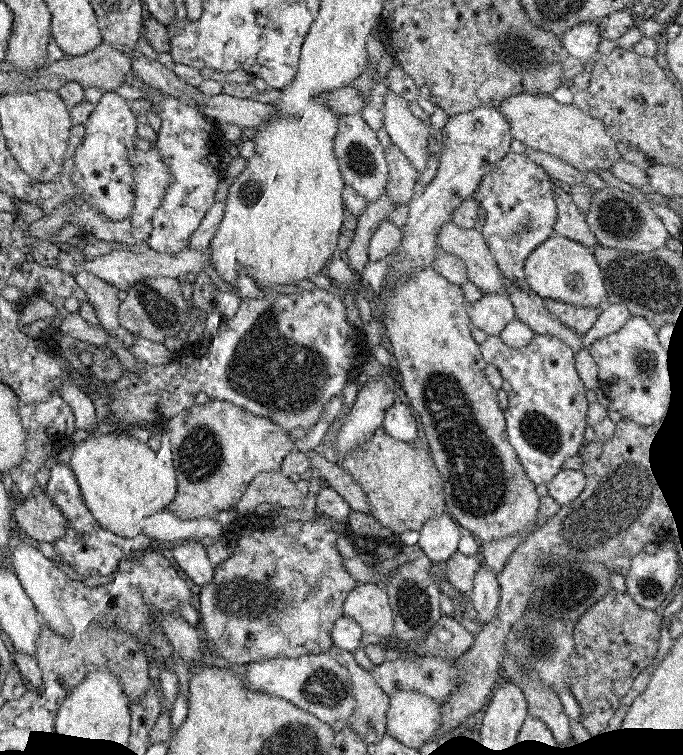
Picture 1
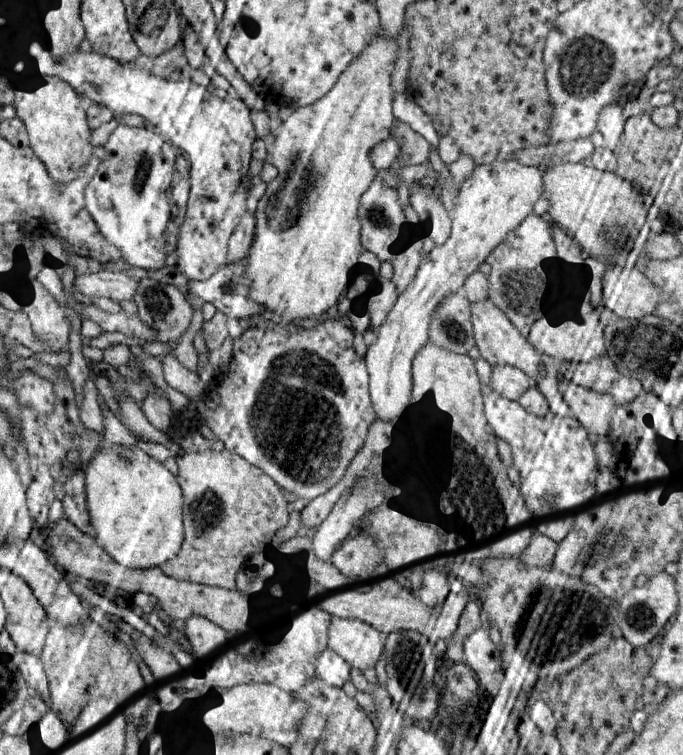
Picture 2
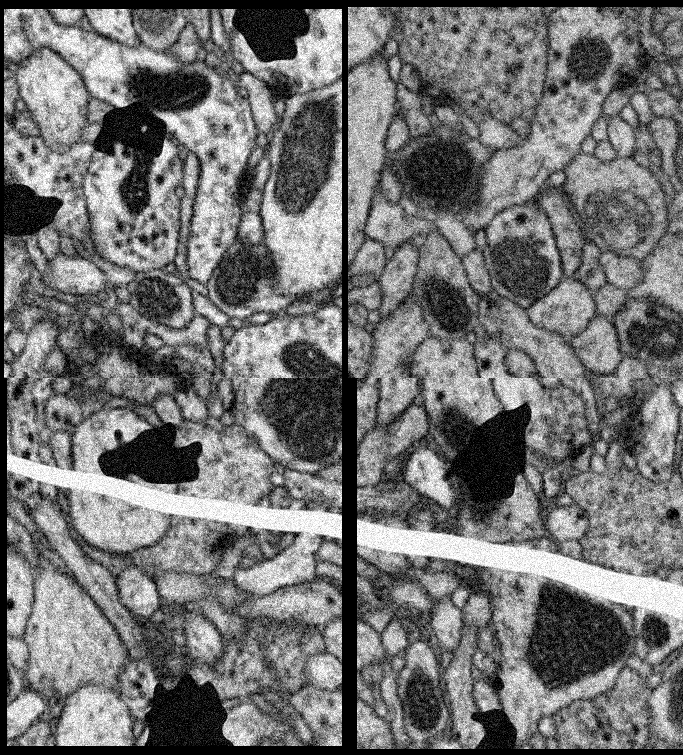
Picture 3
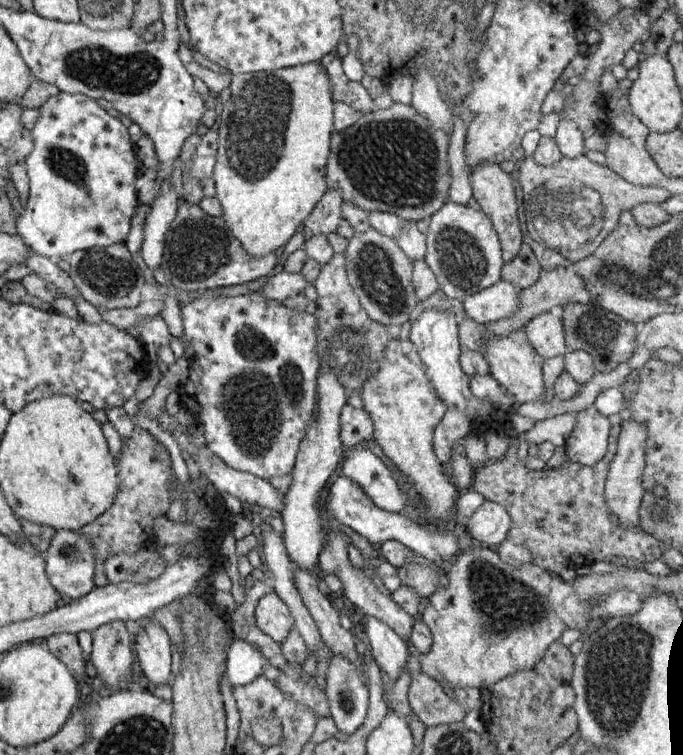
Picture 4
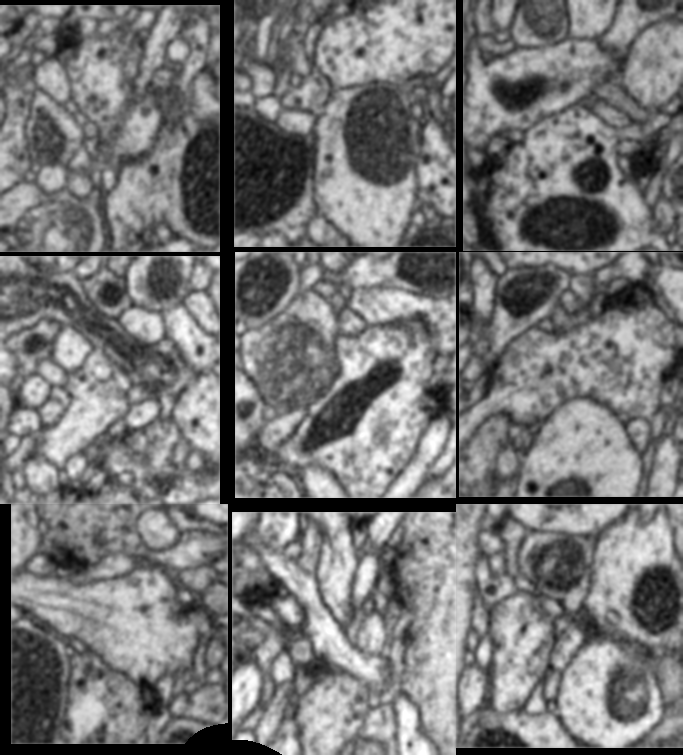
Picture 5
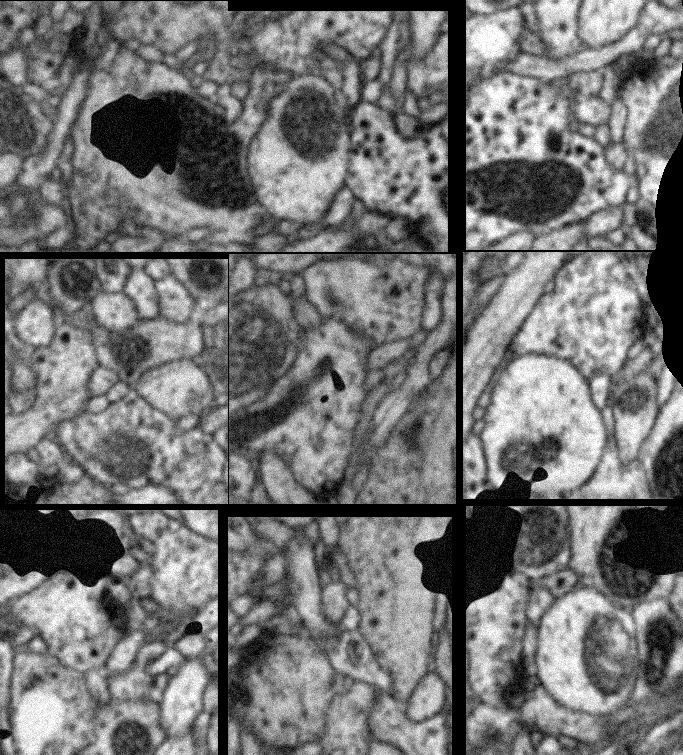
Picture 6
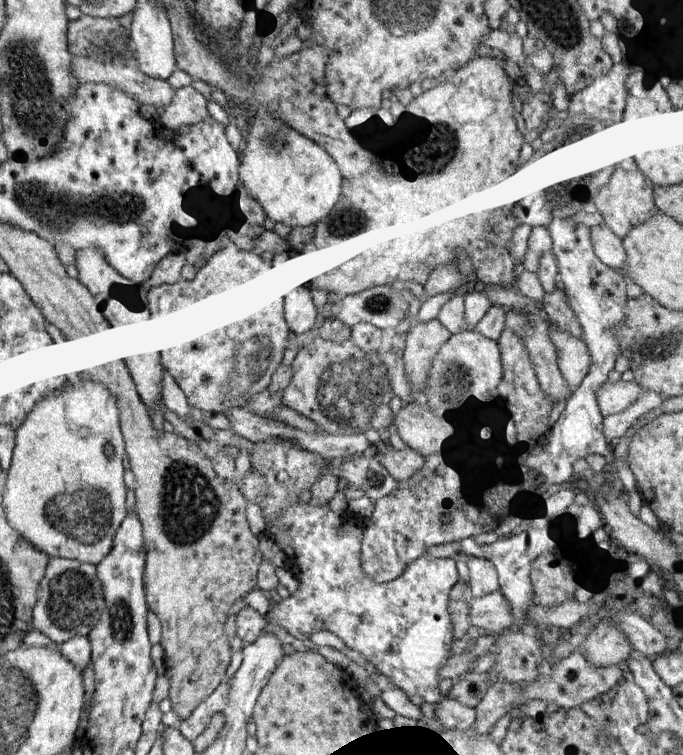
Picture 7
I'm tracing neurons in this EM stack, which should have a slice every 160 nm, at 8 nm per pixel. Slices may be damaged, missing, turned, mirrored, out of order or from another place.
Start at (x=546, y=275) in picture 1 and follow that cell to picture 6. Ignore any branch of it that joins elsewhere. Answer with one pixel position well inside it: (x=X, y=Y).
(x=113, y=312)

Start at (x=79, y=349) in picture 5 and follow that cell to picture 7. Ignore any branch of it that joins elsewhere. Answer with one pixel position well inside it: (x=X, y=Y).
(x=573, y=354)

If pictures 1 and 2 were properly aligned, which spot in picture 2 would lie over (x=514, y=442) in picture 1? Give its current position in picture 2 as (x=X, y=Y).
(x=529, y=509)

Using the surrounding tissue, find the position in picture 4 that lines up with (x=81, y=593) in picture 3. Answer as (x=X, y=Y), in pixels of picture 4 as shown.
(x=27, y=567)

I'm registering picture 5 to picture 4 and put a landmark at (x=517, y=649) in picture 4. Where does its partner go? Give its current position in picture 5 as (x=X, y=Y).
(x=123, y=653)

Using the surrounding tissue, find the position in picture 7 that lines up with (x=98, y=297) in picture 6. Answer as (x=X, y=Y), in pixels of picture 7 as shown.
(x=502, y=340)

